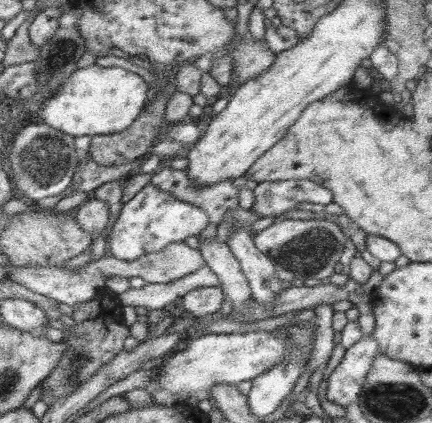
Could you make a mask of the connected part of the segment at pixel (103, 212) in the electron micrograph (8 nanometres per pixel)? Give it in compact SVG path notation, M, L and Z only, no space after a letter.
M88 198L83 205L78 206L75 220L84 232L95 238L106 232L109 216L111 213L107 201Z

